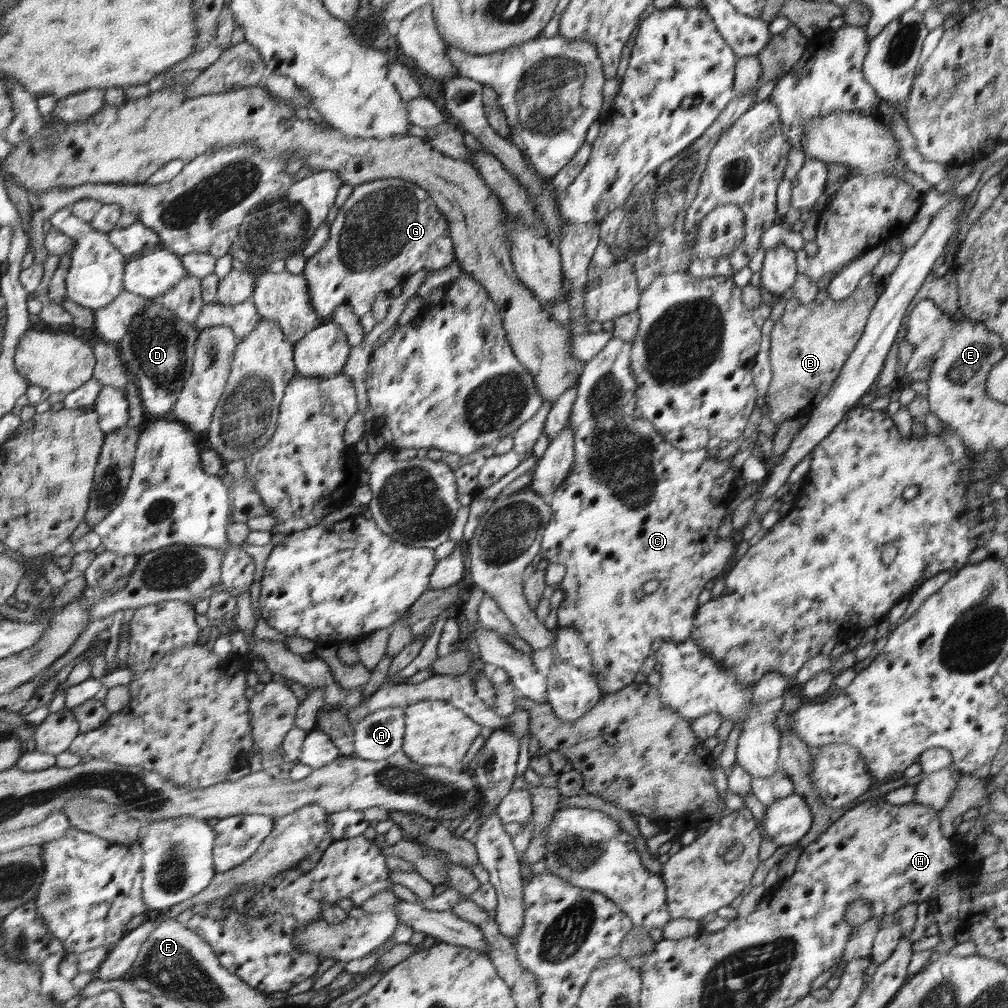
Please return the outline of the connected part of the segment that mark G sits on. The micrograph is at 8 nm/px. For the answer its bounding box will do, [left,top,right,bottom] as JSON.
[303,178,456,322]

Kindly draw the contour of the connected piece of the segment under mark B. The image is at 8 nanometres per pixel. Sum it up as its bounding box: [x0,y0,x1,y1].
[765,281,880,425]

